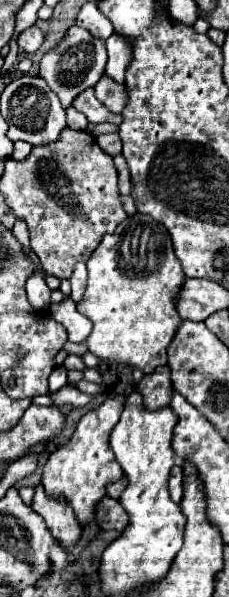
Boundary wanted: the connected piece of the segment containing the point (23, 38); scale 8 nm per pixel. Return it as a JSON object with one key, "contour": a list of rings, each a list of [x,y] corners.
{"contour":[[[31,25],[29,29],[21,31],[17,35],[17,47],[19,47],[19,53],[27,55],[27,53],[35,53],[43,43],[43,33],[37,25]]]}

